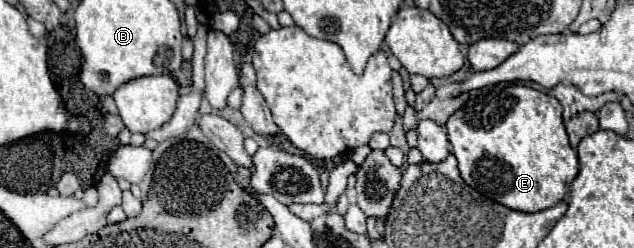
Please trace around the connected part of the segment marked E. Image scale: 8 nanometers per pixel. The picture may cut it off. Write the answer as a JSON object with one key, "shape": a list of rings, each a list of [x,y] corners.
{"shape":[[[509,84],[497,94],[489,92],[477,100],[469,100],[445,124],[453,156],[459,160],[461,178],[483,196],[519,212],[539,212],[555,206],[565,198],[579,172],[577,150],[569,146],[561,112],[563,108],[557,98],[521,84]]]}

